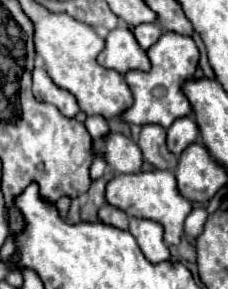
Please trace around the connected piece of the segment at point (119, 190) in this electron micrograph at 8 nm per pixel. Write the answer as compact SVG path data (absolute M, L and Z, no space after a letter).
M150 170L136 174L116 174L106 184L106 202L128 216L148 218L164 226L164 242L178 244L184 232L184 220L192 210L192 202L186 200L176 186L176 178L170 170Z

